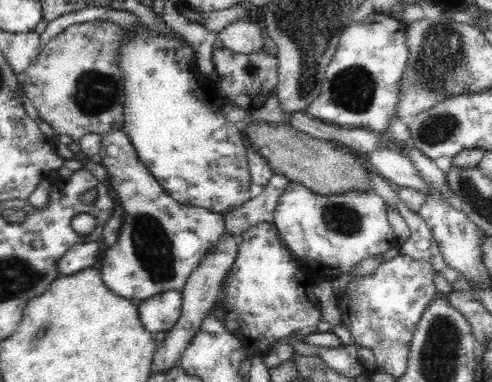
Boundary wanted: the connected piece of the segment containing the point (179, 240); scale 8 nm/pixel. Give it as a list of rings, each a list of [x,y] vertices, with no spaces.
[[[113,127],[113,130],[102,136],[98,154],[102,159],[101,165],[109,172],[112,183],[111,190],[117,191],[117,202],[121,202],[121,205],[124,206],[124,222],[119,238],[115,245],[103,252],[103,256],[97,264],[105,286],[109,287],[113,293],[136,303],[144,302],[153,296],[173,289],[181,291],[182,294],[190,272],[205,258],[217,238],[227,231],[224,216],[200,206],[182,203],[171,197],[161,187],[160,182],[154,178],[152,172],[147,169],[147,165],[140,161],[134,145],[122,128]]]

